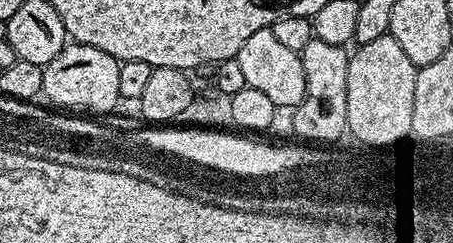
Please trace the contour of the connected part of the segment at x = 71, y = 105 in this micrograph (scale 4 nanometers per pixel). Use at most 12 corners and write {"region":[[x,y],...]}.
{"region":[[67,43],[43,66],[42,96],[63,111],[121,101],[120,62]]}

